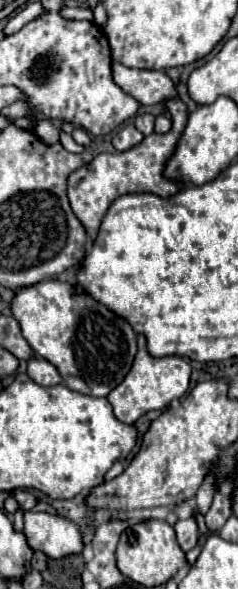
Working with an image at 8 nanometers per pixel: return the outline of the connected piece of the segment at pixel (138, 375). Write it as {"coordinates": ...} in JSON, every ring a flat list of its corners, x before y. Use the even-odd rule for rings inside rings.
{"coordinates":[[143,335,137,337,137,355,133,361,131,371,127,373,127,377,123,379,123,383,119,383,109,395,109,403,113,405,115,417,123,423,135,423,141,415,145,415,147,411,153,409,165,409,173,399,183,397,183,393,189,387,189,375,191,375,191,365,183,359,183,357,151,357,147,353]]}

